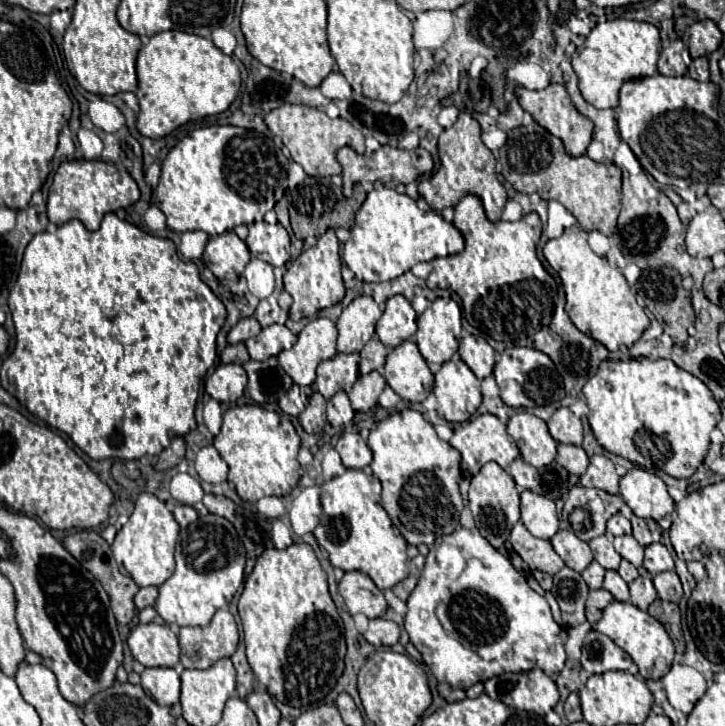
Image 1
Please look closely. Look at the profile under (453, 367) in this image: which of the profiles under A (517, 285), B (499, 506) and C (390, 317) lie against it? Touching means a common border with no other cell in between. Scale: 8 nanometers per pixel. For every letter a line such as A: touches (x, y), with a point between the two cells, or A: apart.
A: apart
B: apart
C: apart

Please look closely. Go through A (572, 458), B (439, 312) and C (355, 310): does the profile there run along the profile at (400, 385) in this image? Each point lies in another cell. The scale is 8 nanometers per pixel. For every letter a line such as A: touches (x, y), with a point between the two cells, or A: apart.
A: apart
B: touches (420, 351)
C: apart

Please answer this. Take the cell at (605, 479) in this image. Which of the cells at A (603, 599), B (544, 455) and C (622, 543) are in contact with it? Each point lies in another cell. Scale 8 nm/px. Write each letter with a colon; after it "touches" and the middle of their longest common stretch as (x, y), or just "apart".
A: apart
B: apart
C: apart

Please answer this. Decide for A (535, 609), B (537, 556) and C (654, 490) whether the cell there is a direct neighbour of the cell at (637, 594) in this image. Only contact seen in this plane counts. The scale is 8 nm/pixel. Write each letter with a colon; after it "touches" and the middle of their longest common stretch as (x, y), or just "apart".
A: apart
B: apart
C: apart

